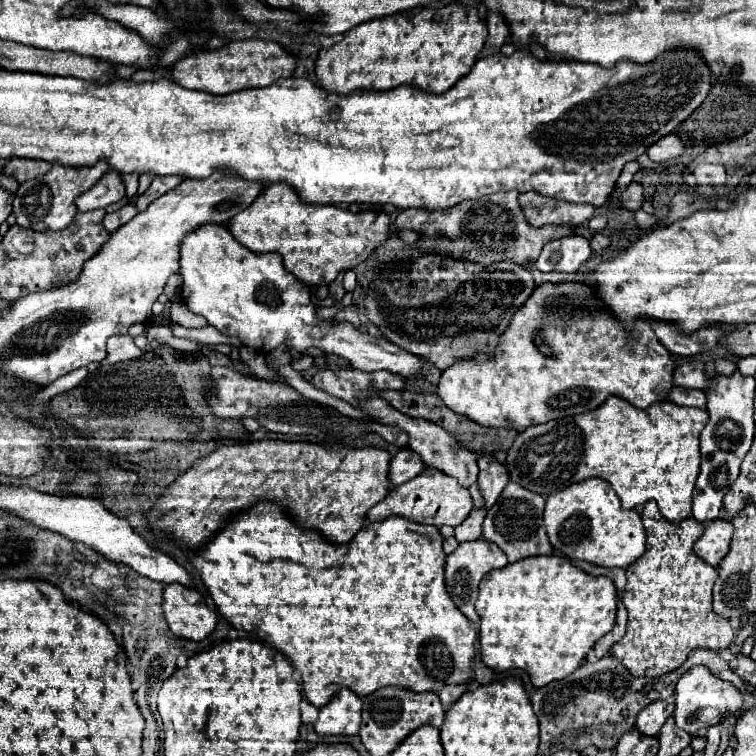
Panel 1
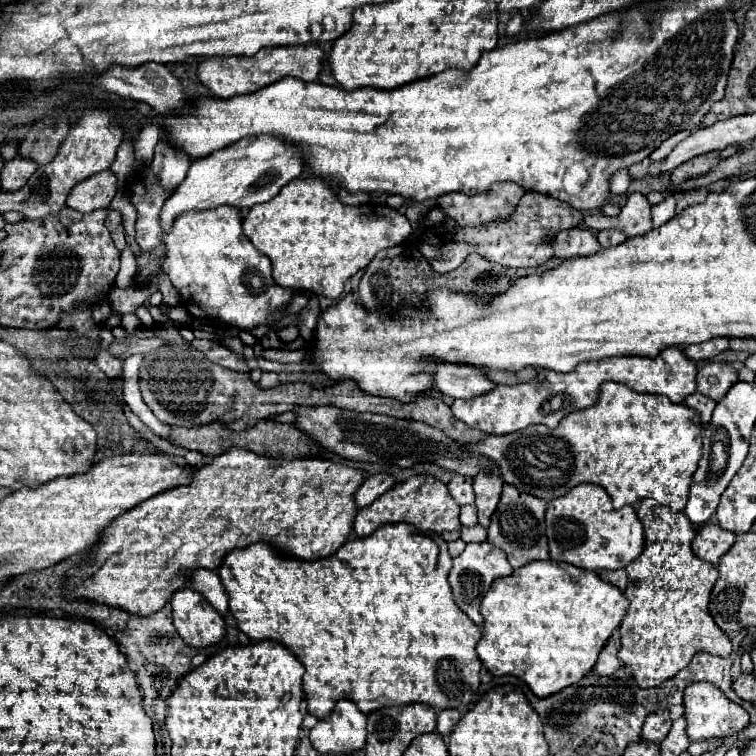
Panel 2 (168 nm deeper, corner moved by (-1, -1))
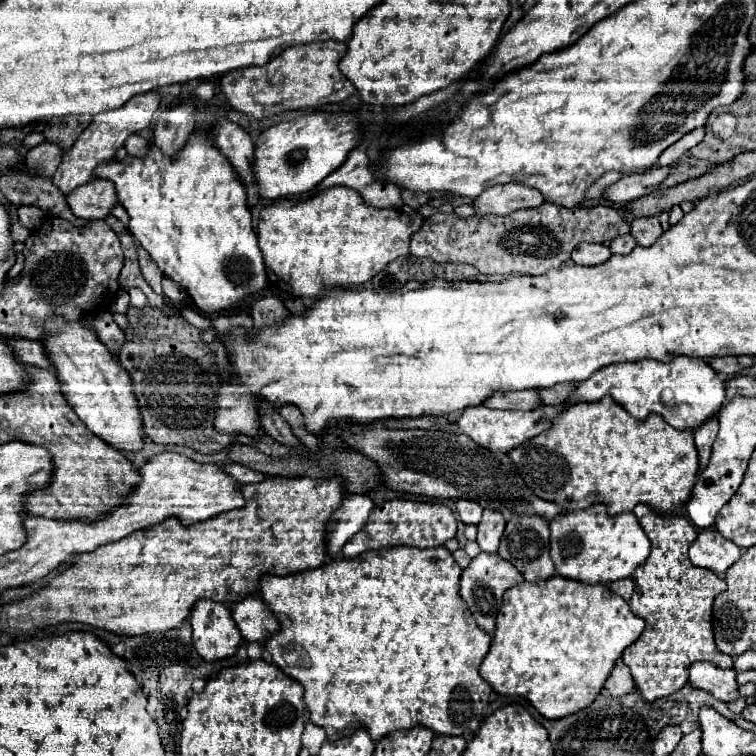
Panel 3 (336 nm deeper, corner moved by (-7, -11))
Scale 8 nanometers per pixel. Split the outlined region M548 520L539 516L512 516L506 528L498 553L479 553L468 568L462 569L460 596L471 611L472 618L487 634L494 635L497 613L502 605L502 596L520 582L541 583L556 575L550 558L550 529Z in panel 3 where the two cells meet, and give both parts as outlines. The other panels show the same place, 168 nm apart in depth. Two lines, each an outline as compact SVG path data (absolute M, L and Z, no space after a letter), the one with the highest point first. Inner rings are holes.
M512 516L506 521L506 528L500 542L498 554L513 564L523 575L524 581L541 583L556 575L553 561L550 558L550 529L548 520L539 516Z
M479 553L471 560L468 568L462 569L460 578L460 596L471 611L472 618L477 621L478 626L487 634L494 635L497 613L502 605L502 596L513 586L524 582L523 575L517 571L513 564L503 560L498 553Z

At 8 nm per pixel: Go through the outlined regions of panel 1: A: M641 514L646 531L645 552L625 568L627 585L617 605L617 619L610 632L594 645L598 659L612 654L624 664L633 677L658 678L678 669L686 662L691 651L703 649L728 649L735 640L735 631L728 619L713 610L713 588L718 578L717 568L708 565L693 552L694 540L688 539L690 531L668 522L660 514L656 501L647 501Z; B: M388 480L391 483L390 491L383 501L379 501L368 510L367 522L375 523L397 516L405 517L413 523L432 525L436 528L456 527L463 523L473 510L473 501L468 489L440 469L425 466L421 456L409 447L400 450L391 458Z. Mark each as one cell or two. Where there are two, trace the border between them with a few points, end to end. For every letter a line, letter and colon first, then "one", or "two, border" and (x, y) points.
A: two, border (620, 599), (626, 611), (626, 628), (623, 636), (610, 648), (611, 653)
B: two, border (425, 466), (411, 478), (391, 487)

